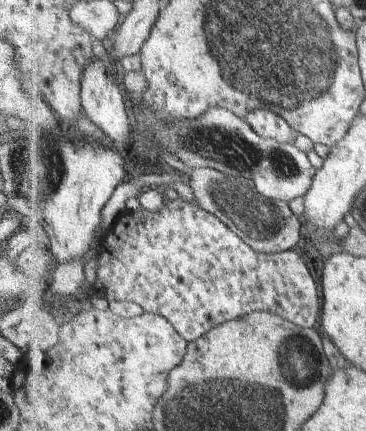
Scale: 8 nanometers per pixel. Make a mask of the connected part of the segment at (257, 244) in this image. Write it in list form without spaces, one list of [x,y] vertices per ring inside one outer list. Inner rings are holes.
[[[199,168],[191,173],[191,186],[197,194],[197,199],[201,206],[209,212],[213,212],[221,222],[229,224],[229,228],[237,228],[237,234],[245,236],[243,240],[249,240],[253,248],[261,248],[261,252],[285,252],[295,248],[303,234],[301,228],[305,228],[303,214],[297,216],[289,208],[289,202],[285,200],[271,200],[263,196],[257,189],[253,180],[241,177],[227,176],[218,170]]]

